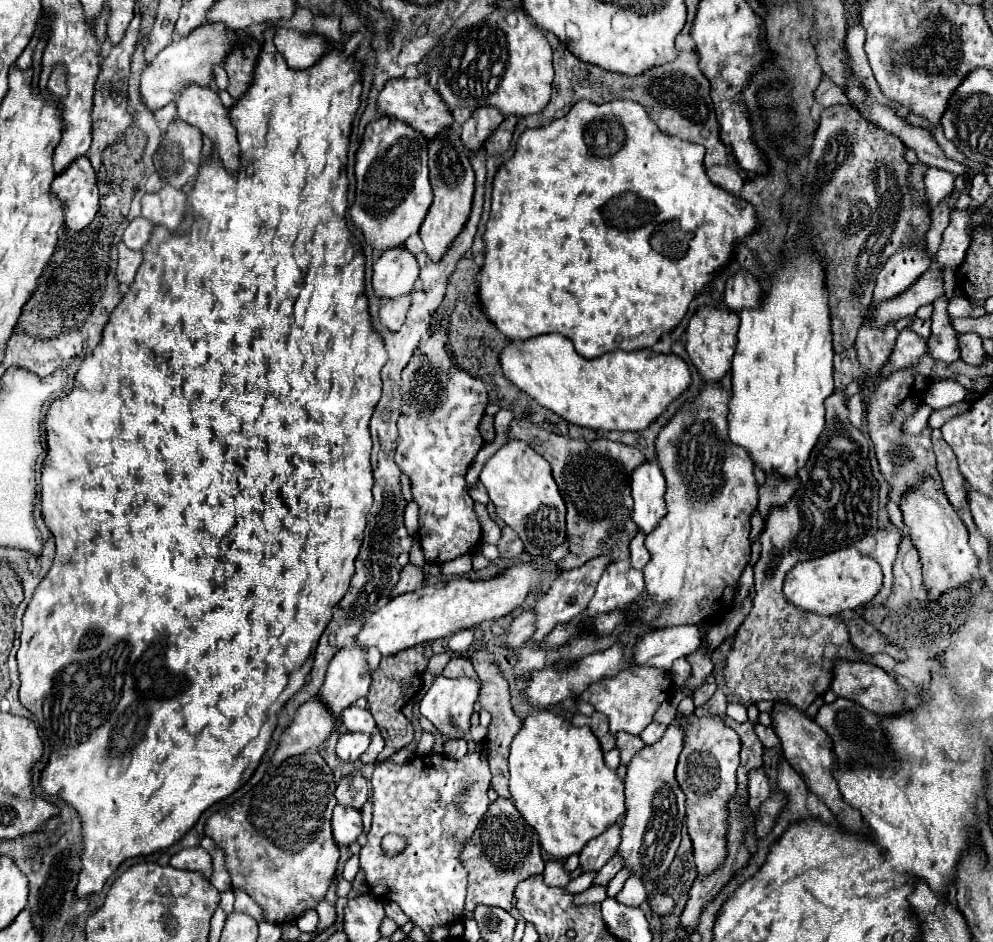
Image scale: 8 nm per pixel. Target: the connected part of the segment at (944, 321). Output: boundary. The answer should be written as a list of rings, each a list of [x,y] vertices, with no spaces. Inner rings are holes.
[[[946,298],[934,302],[934,314],[932,314],[932,334],[928,340],[928,352],[932,358],[944,360],[944,362],[956,362],[960,358],[958,348],[958,332],[954,330],[950,316],[946,312]]]

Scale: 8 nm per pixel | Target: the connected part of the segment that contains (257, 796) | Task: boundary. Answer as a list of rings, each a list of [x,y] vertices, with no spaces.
[[[306,752],[290,756],[278,768],[272,768],[264,778],[238,802],[230,808],[224,808],[212,814],[206,820],[204,834],[210,836],[218,848],[226,854],[226,870],[230,872],[232,888],[244,890],[250,894],[264,912],[264,920],[272,924],[290,924],[296,922],[302,912],[316,908],[324,898],[330,880],[338,864],[338,846],[332,838],[330,816],[336,806],[334,798],[334,774],[318,752]]]

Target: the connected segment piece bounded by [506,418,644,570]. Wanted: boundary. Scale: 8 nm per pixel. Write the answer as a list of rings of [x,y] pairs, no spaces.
[[[516,418],[510,422],[506,436],[508,440],[524,440],[552,466],[552,476],[566,502],[566,538],[570,550],[570,554],[558,562],[558,568],[570,570],[598,556],[628,560],[628,544],[638,532],[630,520],[630,476],[640,464],[644,464],[644,454],[632,446],[604,438],[592,442],[586,442],[582,438],[572,440]]]

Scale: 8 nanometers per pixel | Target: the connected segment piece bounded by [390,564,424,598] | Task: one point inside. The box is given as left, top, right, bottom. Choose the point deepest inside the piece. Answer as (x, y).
(411, 577)

